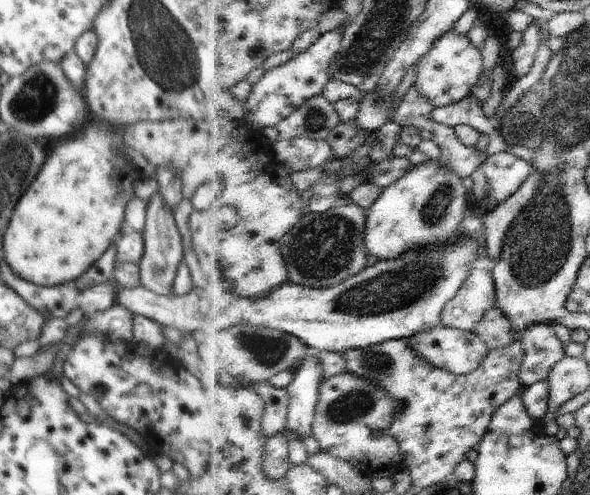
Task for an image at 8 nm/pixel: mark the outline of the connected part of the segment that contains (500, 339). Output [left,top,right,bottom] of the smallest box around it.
[476,307,517,351]

